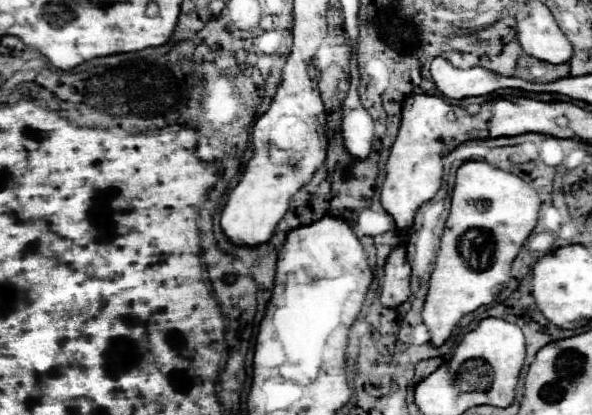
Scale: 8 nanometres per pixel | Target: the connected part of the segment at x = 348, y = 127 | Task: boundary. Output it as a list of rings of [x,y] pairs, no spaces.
[[[358,81],[350,83],[350,91],[342,105],[342,139],[352,159],[366,159],[372,149],[374,121],[358,99]]]

